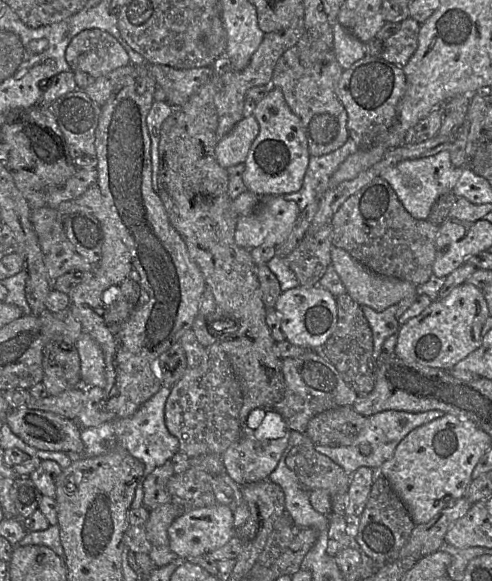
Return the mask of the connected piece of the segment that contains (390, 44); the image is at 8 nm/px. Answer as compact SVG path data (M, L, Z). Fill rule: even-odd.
M411 17L400 22L400 29L383 41L381 57L404 67L417 49L420 27L421 24Z

